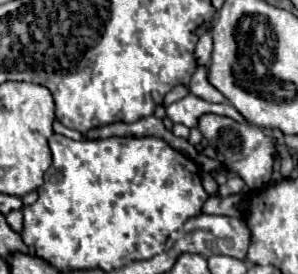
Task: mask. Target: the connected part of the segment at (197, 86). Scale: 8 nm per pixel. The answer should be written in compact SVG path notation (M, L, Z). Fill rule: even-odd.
M199 66L195 70L195 74L191 78L191 84L189 84L189 92L203 98L203 100L207 100L207 102L217 102L217 104L227 102L227 98L215 86L209 84L207 72L209 72L209 66Z

